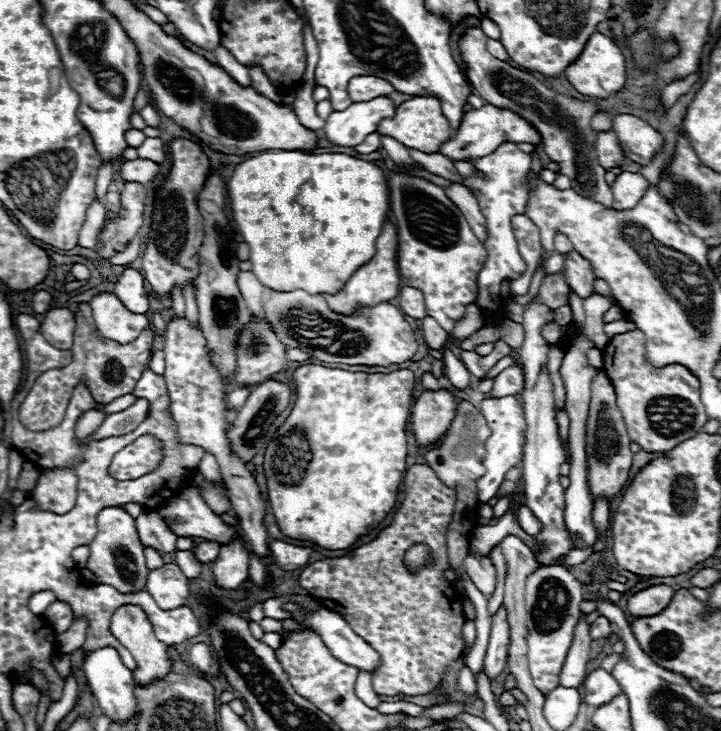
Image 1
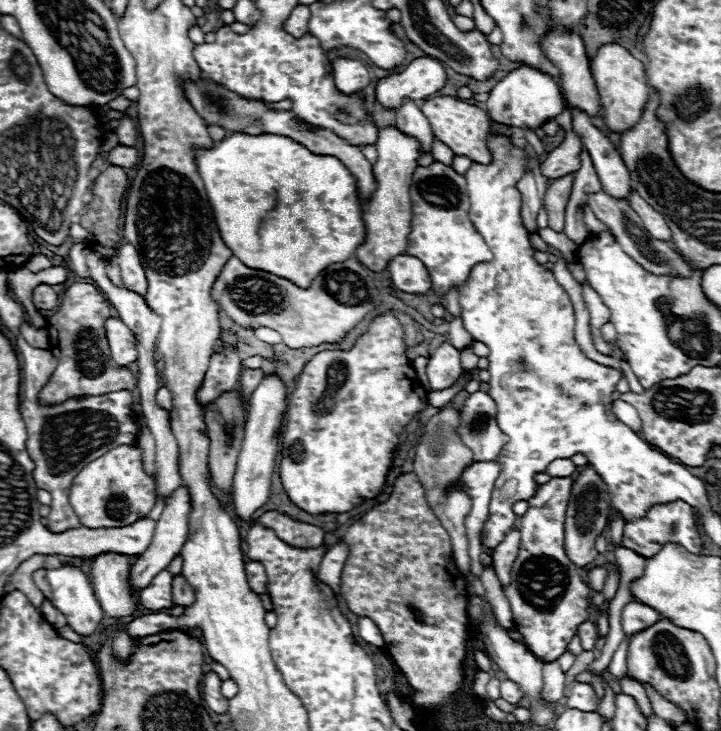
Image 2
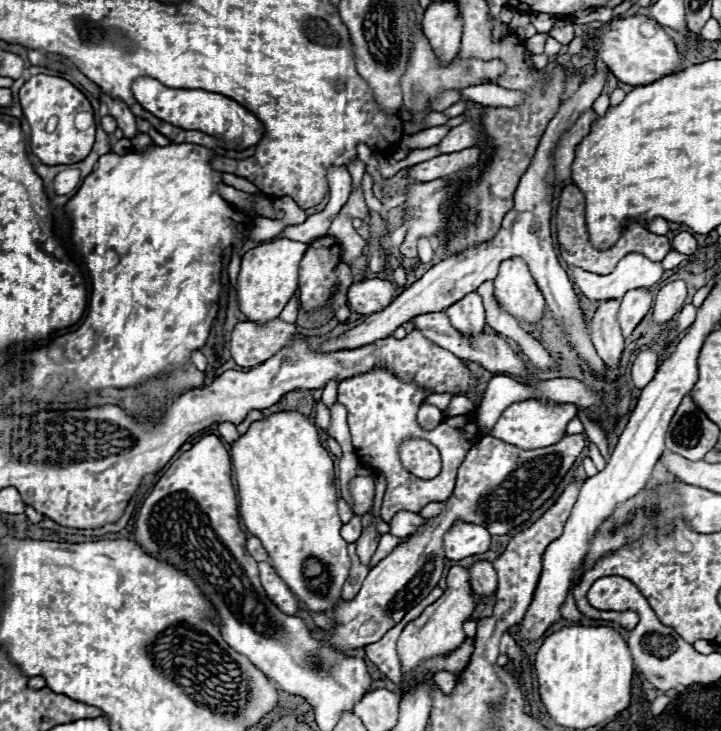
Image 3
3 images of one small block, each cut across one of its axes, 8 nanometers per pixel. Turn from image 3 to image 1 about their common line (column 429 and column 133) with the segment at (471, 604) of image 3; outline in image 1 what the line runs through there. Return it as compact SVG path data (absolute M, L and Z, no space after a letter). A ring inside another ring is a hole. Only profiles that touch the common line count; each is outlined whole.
M120 606L110 620L110 632L112 636L116 636L116 640L134 656L136 660L136 670L134 670L134 682L138 686L148 686L154 680L164 680L168 676L168 672L172 670L172 660L168 656L168 646L164 642L160 642L154 636L152 624L148 622L146 614L142 612L142 608L136 606Z

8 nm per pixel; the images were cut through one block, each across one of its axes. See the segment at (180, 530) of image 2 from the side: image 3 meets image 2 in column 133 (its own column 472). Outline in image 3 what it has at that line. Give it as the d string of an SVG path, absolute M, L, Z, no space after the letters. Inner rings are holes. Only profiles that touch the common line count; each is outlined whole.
M486 560L474 562L470 566L470 584L472 584L472 590L484 598L496 594L498 578L496 578L496 570L492 568L492 564Z

